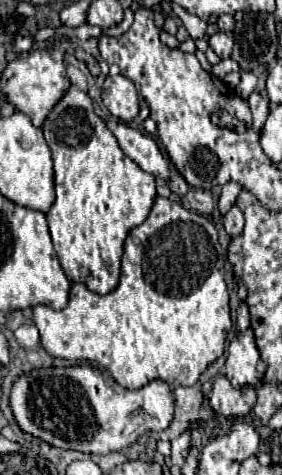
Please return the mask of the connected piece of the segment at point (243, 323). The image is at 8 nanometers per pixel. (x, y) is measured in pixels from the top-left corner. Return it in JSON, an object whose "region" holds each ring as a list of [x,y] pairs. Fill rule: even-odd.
{"region":[[[244,302],[238,308],[238,322],[236,322],[236,326],[238,326],[238,330],[236,330],[238,334],[246,332],[248,326],[250,326],[250,314],[248,314],[248,306]]]}

